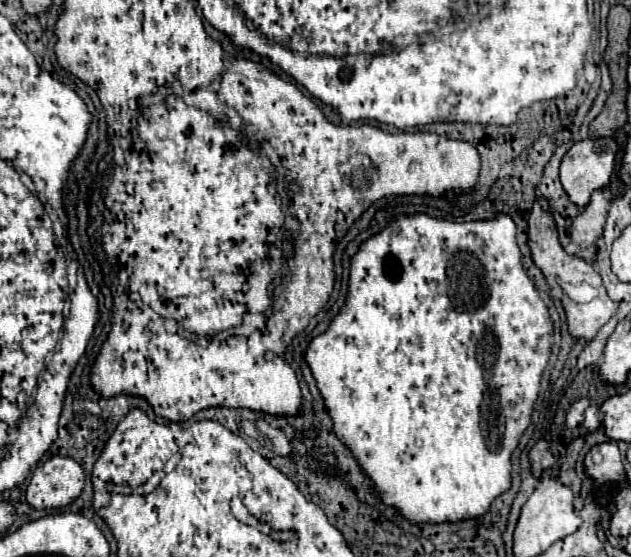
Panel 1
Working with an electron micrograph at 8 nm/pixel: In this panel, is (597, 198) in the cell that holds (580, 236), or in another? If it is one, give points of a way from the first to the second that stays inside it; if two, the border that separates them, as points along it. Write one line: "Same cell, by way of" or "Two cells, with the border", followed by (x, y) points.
Same cell, by way of (589, 216)

